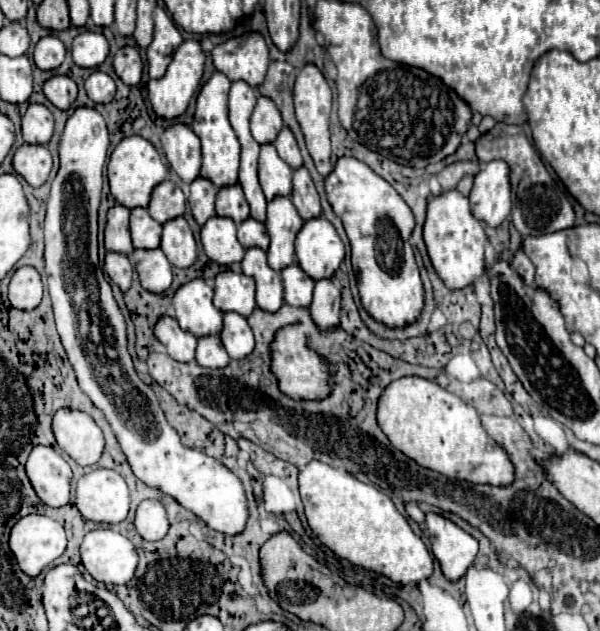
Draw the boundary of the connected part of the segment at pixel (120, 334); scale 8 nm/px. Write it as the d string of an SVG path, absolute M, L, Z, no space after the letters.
M77 107L75 113L67 119L65 131L59 141L61 167L59 167L57 177L51 183L51 193L47 199L47 215L45 215L45 225L43 225L45 227L45 273L47 273L49 295L53 301L57 333L75 369L81 391L85 391L85 395L89 395L95 407L103 411L135 477L141 479L145 485L155 487L165 495L171 495L179 505L183 505L185 509L195 513L199 519L203 519L211 529L227 533L227 535L237 535L245 529L247 515L249 515L247 499L245 499L239 477L231 473L223 463L215 461L213 457L207 457L205 453L197 449L185 447L179 441L179 435L177 431L173 431L173 427L169 427L153 389L145 385L133 369L133 361L127 351L125 321L113 299L111 287L105 281L103 267L99 265L98 210L107 147L109 147L109 137L107 137L107 127L105 127L105 119L101 117L101 113L91 107Z

